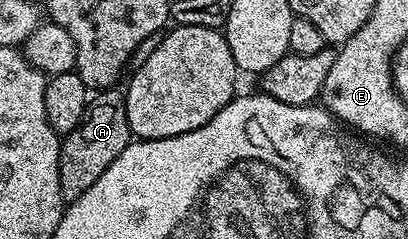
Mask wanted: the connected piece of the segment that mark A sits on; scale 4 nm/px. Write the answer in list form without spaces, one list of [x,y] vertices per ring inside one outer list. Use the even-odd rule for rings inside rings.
[[[116,87],[98,91],[83,110],[79,126],[75,126],[75,130],[68,132],[61,140],[59,190],[62,201],[72,202],[91,190],[91,186],[95,186],[95,182],[103,178],[103,170],[107,170],[107,166],[111,166],[111,162],[115,162],[115,158],[119,158],[119,154],[123,154],[130,143],[124,91]]]

